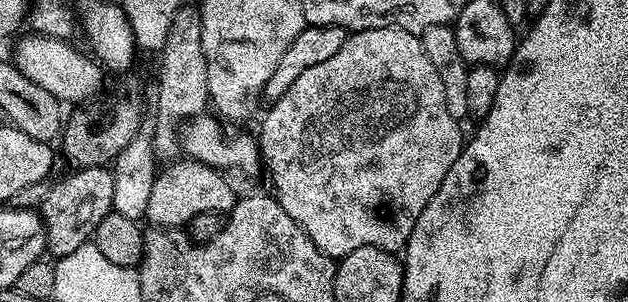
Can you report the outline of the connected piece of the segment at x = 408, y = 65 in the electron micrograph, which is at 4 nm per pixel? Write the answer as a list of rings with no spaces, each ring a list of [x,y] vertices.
[[[380,27],[366,31],[354,31],[346,34],[339,53],[327,57],[319,65],[311,65],[311,69],[304,73],[287,89],[283,97],[272,100],[269,112],[261,123],[259,146],[264,170],[269,170],[269,179],[273,182],[271,188],[279,205],[302,227],[311,237],[311,241],[322,253],[334,261],[340,261],[345,256],[355,253],[355,249],[364,247],[378,247],[384,251],[400,252],[411,237],[411,229],[415,229],[415,221],[419,221],[419,213],[427,209],[431,197],[439,193],[439,185],[443,185],[443,177],[447,177],[447,169],[455,165],[463,146],[461,139],[462,124],[447,109],[447,101],[443,97],[443,81],[439,81],[439,73],[435,73],[435,65],[423,53],[420,34],[399,29],[398,27]]]

